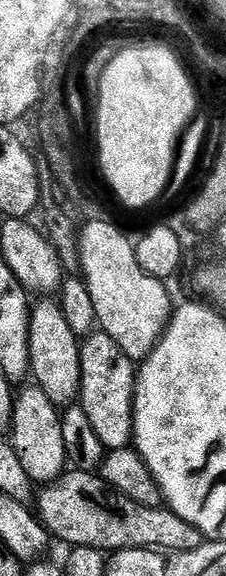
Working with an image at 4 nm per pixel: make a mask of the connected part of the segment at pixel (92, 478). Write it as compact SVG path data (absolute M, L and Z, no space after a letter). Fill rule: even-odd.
M65 472L64 476L54 482L45 484L38 493L38 518L45 529L57 541L65 541L73 547L94 547L111 555L122 549L155 549L164 553L185 553L194 551L205 544L206 538L186 519L172 512L167 507L142 507L142 503L134 503L134 499L126 499L126 495L112 489L103 477L96 473Z

